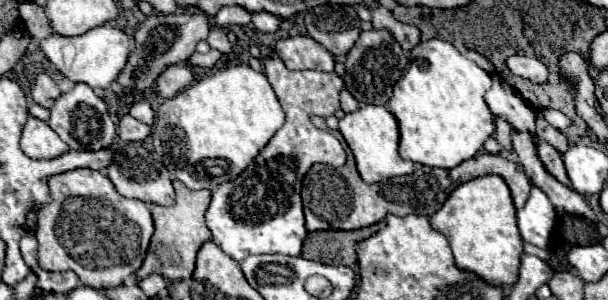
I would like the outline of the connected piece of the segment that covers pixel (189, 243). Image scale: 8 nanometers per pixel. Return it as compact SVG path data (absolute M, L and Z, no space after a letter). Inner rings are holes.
M172 178L174 188L176 188L176 202L172 206L158 206L158 204L148 204L156 232L150 240L150 250L146 254L146 260L142 268L138 270L138 278L146 278L150 274L160 274L168 280L184 280L190 278L194 268L196 268L196 256L202 244L212 240L212 234L204 222L204 212L210 206L212 192L210 190L190 190L186 184L178 182Z

